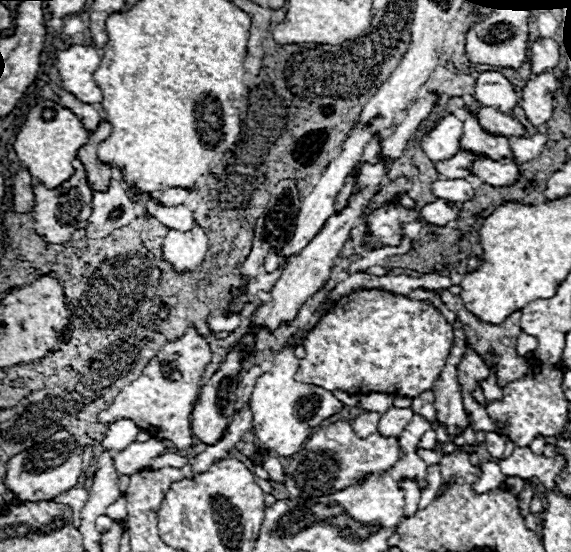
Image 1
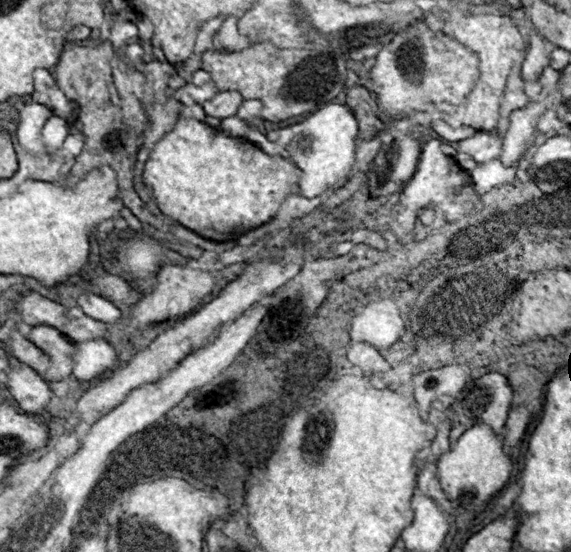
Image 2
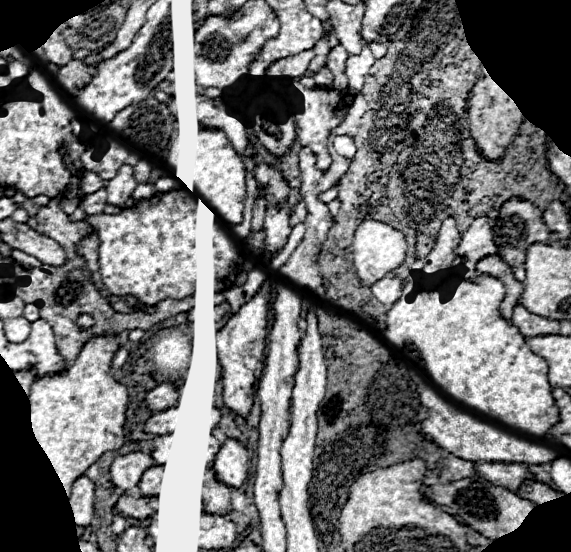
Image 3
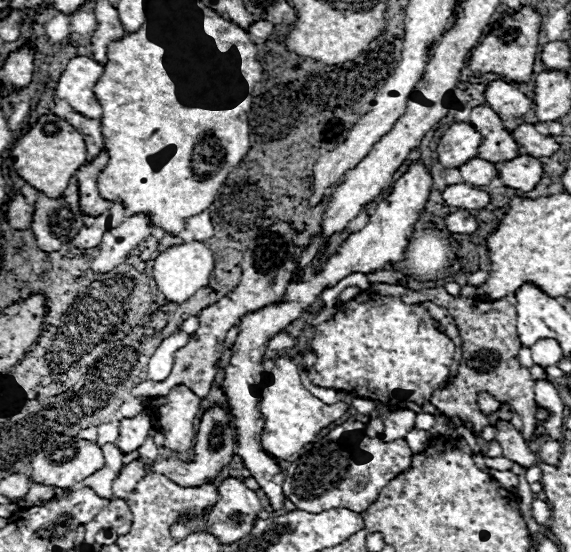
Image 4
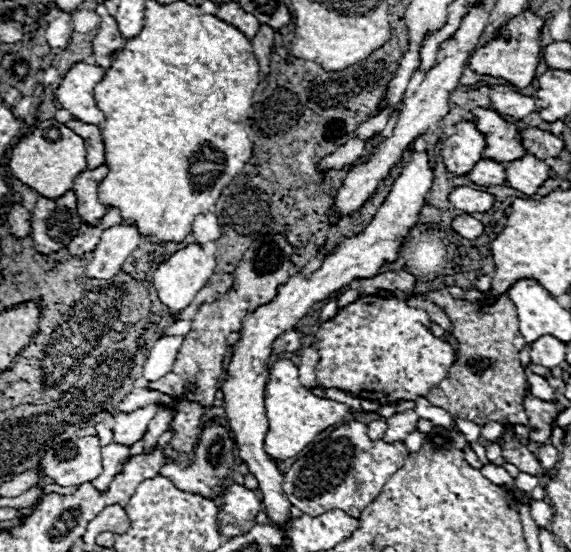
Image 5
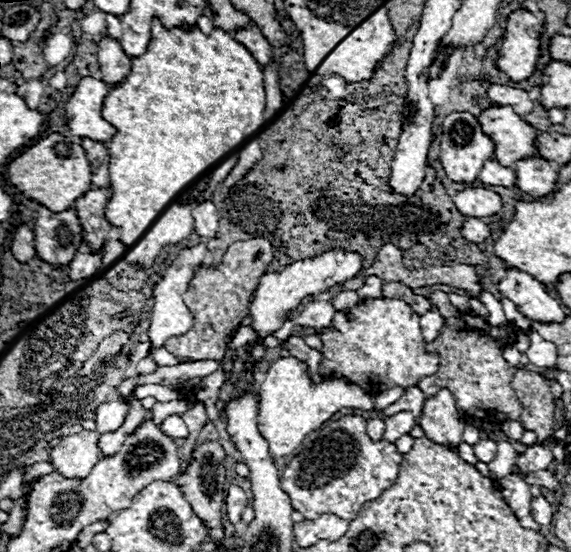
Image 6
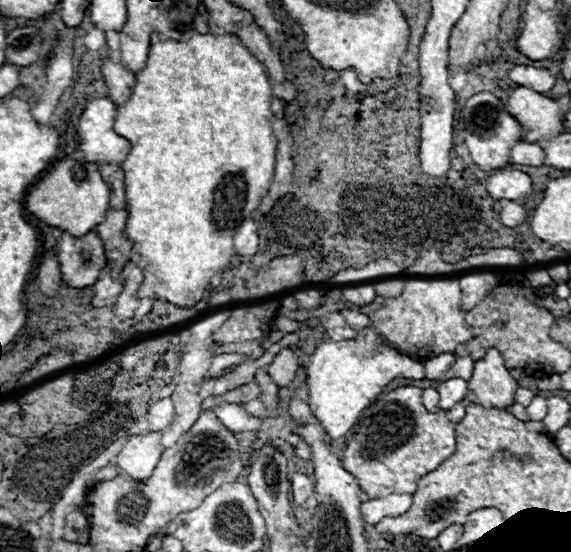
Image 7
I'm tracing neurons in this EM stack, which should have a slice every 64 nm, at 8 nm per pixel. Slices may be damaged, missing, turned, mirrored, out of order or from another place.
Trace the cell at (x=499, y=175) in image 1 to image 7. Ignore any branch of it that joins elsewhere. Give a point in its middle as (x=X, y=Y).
(x=568, y=151)

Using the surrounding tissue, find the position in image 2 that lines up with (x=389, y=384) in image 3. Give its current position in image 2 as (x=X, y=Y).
(x=260, y=425)

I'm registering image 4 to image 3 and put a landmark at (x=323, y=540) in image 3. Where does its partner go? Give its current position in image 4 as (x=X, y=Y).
(x=398, y=24)

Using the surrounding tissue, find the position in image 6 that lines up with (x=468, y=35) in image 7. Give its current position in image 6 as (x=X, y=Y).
(x=452, y=51)

